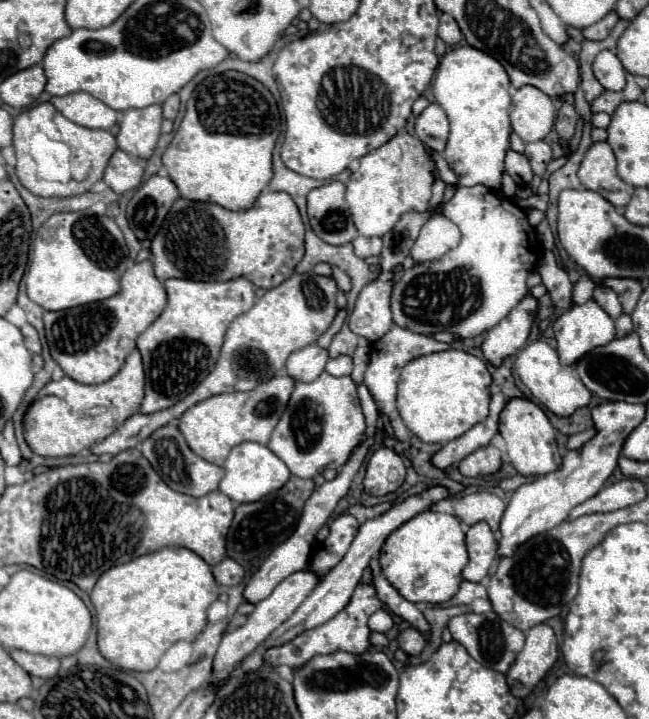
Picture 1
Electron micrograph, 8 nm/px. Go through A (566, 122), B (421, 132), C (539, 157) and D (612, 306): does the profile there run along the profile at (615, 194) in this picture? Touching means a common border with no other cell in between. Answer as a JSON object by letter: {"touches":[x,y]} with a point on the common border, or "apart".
{"A":"apart","B":"apart","C":"apart","D":"apart"}

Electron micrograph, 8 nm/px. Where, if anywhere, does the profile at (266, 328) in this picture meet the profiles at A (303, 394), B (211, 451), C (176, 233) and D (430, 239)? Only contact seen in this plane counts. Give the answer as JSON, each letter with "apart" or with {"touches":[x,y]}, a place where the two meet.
{"A":"apart","B":{"touches":[270,378]},"C":{"touches":[279,283]},"D":"apart"}

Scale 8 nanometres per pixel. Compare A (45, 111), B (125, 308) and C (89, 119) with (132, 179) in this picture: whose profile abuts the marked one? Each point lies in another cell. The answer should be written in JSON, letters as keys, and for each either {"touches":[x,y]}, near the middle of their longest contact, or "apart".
{"A":{"touches":[108,161]},"B":"apart","C":"apart"}

